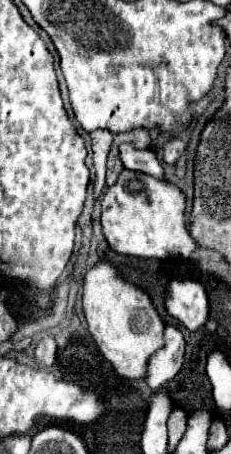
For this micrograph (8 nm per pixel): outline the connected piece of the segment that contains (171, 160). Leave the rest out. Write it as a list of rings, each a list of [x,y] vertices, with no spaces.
[[[171,138],[165,142],[163,146],[163,162],[175,166],[175,162],[179,160],[179,156],[185,152],[185,142],[181,138]]]

